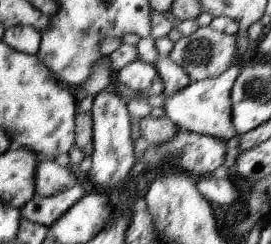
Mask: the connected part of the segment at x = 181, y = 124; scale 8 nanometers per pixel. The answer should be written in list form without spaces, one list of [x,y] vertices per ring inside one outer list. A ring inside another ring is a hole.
[[[241,62],[233,63],[223,74],[217,75],[217,78],[202,81],[192,80],[189,86],[180,90],[177,94],[166,97],[163,107],[169,120],[181,130],[213,136],[213,138],[219,138],[223,142],[229,142],[232,138],[237,137],[232,122],[230,96],[235,79],[241,71]]]

